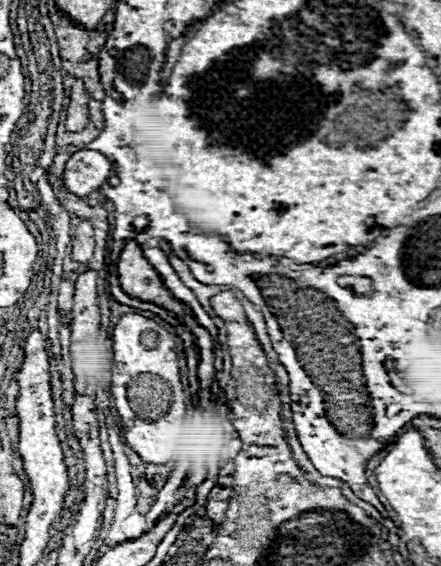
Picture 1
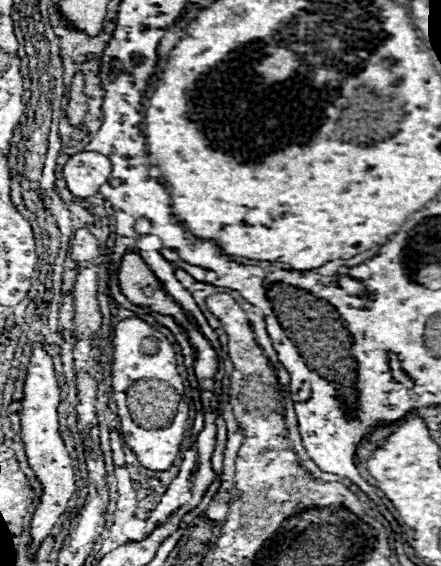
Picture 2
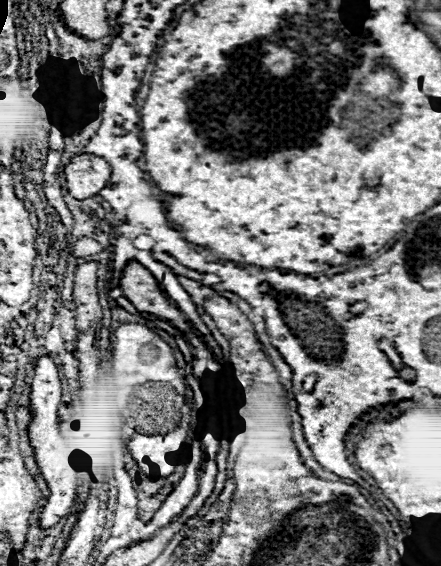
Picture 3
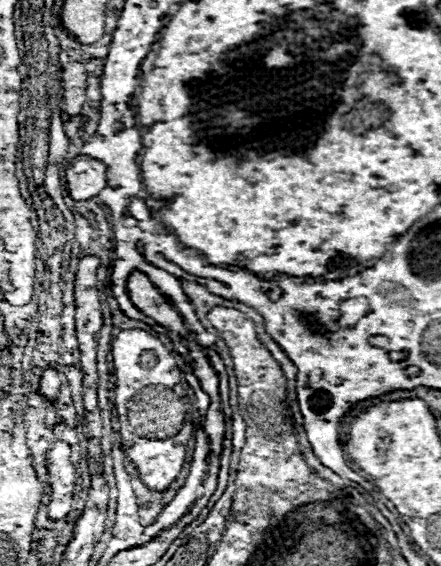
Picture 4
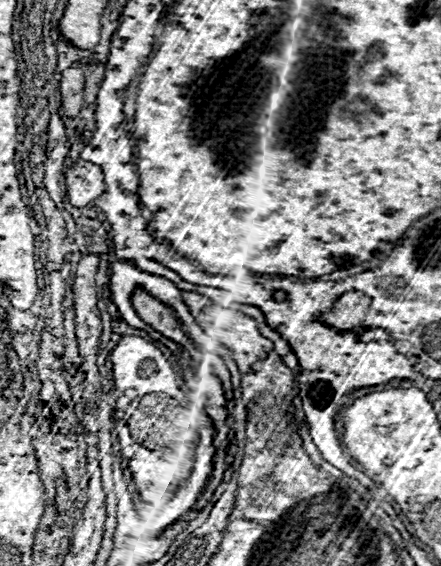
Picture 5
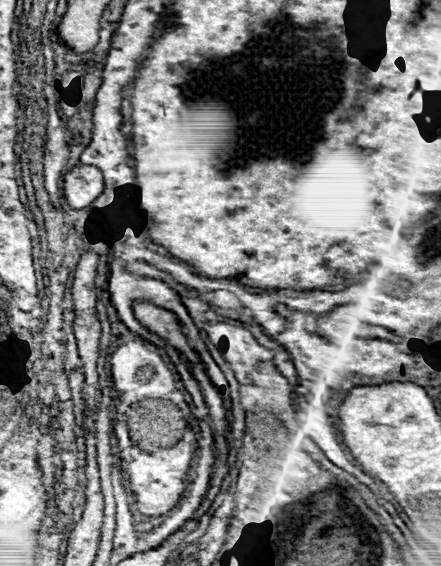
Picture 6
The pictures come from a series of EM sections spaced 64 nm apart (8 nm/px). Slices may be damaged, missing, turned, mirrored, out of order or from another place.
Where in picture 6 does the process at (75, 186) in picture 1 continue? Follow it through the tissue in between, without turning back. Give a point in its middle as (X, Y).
(84, 185)

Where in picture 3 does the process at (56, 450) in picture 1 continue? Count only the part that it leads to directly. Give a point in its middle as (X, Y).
(53, 455)

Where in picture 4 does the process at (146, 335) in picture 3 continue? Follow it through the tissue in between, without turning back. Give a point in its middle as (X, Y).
(140, 360)

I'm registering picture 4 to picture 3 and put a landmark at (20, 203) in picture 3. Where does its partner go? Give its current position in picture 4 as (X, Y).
(20, 203)

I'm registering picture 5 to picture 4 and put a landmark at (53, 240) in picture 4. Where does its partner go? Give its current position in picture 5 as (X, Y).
(52, 244)

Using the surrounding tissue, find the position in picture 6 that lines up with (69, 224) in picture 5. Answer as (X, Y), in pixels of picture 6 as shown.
(68, 226)

